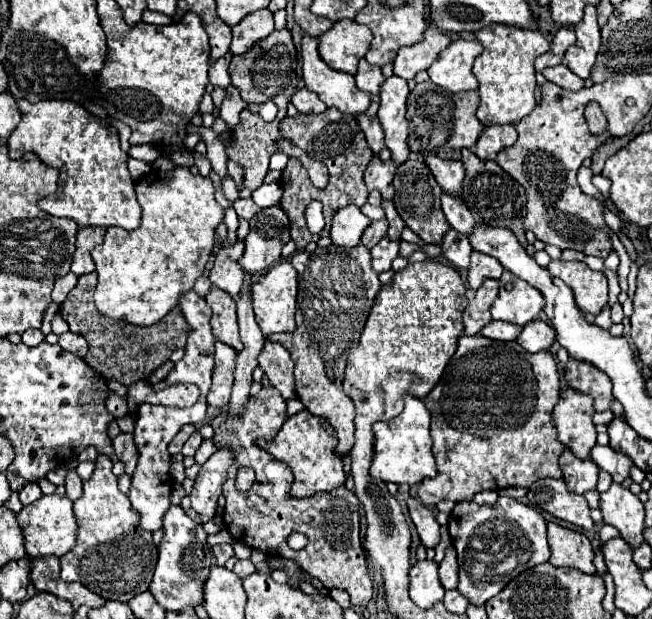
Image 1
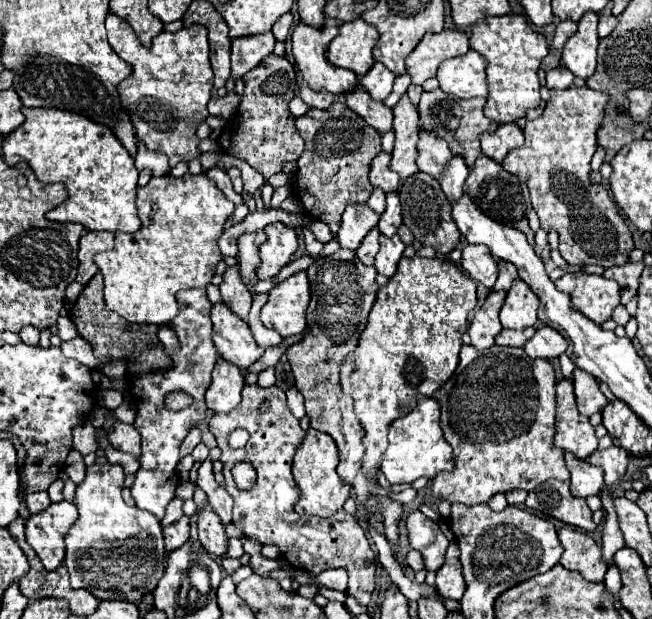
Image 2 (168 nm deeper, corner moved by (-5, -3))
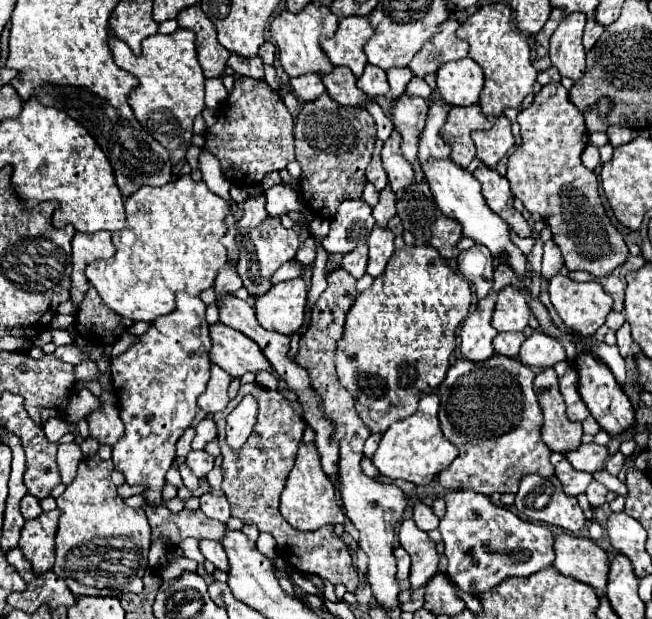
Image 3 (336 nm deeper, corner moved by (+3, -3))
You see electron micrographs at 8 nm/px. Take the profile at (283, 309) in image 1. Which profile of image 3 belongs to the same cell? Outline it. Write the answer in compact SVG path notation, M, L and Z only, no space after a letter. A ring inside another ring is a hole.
M302 278L280 282L256 300L256 318L262 328L292 336L304 324L308 286Z

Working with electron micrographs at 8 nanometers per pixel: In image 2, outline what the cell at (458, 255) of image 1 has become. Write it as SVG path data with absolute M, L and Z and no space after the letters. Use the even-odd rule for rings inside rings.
M464 244L462 246L462 270L472 280L484 284L488 290L492 290L492 286L498 278L498 262L490 254L488 246Z

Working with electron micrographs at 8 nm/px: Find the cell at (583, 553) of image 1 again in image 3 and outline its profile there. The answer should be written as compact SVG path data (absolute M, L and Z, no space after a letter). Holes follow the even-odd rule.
M564 532L556 536L554 552L554 568L564 576L572 576L574 580L590 584L596 590L606 588L608 556L596 542Z

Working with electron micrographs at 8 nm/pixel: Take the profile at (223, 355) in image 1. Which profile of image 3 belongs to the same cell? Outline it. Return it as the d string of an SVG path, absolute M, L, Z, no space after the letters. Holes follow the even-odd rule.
M212 364L210 366L210 382L206 392L198 398L198 406L206 412L206 414L216 414L220 410L226 408L228 404L228 384L230 384L232 376L228 372L224 372L220 366Z

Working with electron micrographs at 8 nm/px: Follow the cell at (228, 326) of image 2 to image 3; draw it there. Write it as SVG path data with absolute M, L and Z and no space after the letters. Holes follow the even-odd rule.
M222 322L210 326L212 350L210 362L226 370L230 376L244 376L246 372L270 370L270 362L264 358L260 346L238 330L230 330Z

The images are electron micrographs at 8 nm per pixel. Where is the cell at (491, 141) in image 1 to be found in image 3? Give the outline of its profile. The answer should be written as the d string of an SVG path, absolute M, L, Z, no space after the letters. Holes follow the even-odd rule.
M498 116L494 126L486 132L472 132L472 140L478 148L476 158L482 160L486 166L494 168L500 158L514 146L514 136L510 130L510 120L506 116Z

